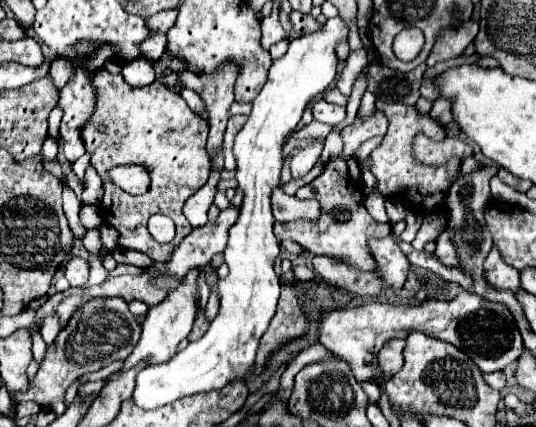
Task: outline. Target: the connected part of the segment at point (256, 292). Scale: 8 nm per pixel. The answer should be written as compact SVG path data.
M341 16L329 18L319 30L293 38L285 56L273 60L267 82L253 100L253 114L249 114L249 120L239 130L233 144L233 156L237 160L235 180L237 190L243 192L243 204L237 222L229 230L229 242L223 254L229 276L219 280L219 314L201 340L189 342L189 346L177 352L169 362L147 366L137 374L137 386L131 398L143 410L155 410L197 392L223 388L237 378L245 380L253 368L259 338L275 314L281 290L273 270L275 258L279 256L279 240L273 234L275 218L271 212L271 194L281 186L283 146L301 122L309 102L333 82L337 70L335 48L347 38L347 22Z

